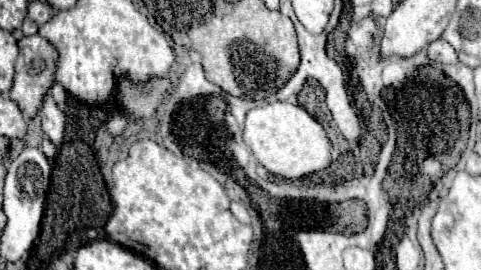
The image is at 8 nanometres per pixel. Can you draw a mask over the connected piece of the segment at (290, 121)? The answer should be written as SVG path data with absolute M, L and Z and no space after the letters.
M274 102L250 110L246 114L242 138L254 152L258 164L262 164L274 176L302 178L306 174L324 170L330 164L330 140L322 124L298 104Z

